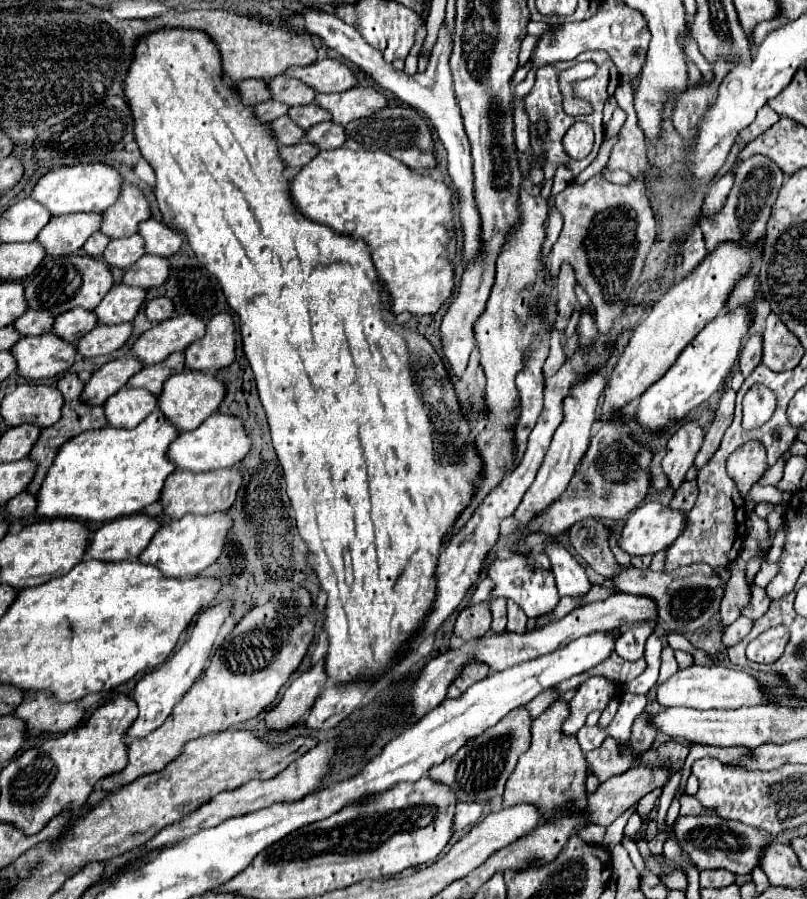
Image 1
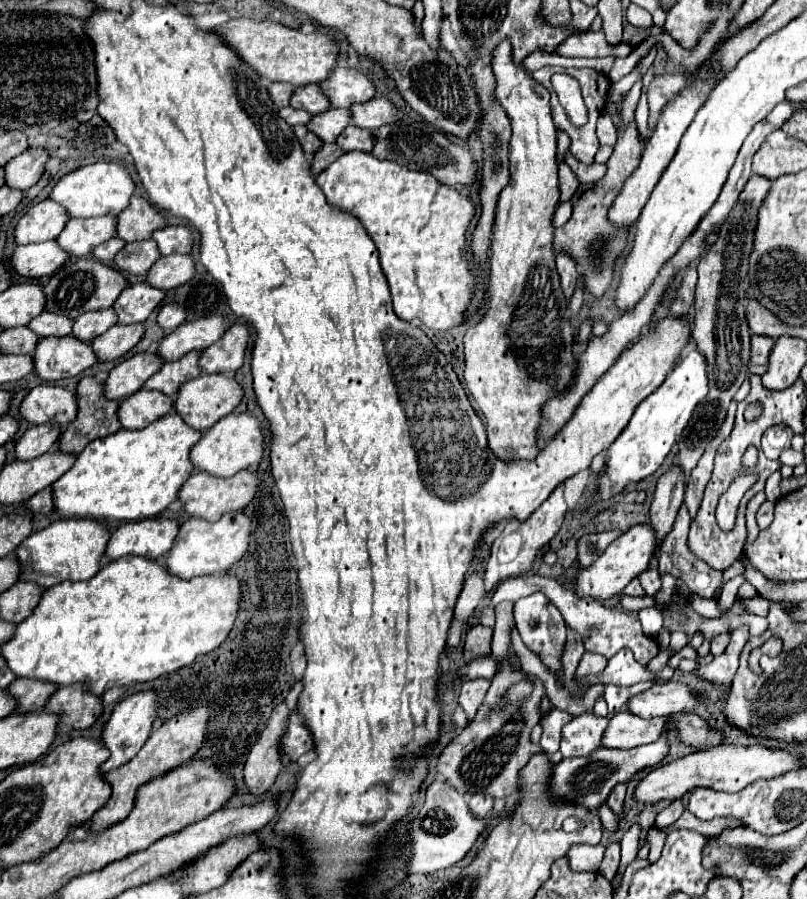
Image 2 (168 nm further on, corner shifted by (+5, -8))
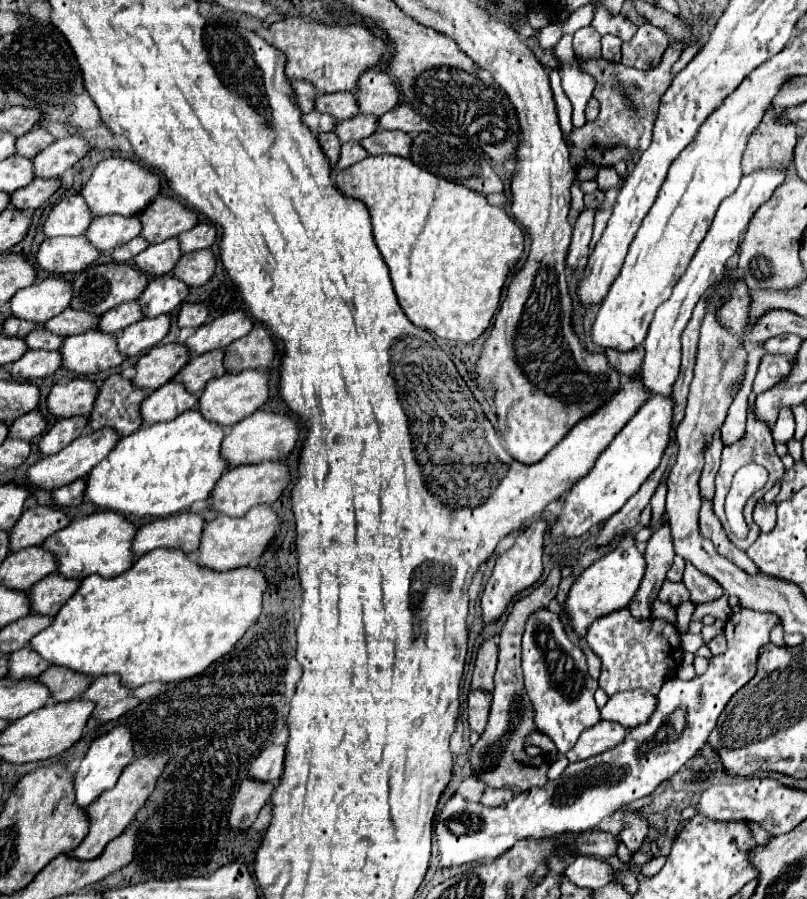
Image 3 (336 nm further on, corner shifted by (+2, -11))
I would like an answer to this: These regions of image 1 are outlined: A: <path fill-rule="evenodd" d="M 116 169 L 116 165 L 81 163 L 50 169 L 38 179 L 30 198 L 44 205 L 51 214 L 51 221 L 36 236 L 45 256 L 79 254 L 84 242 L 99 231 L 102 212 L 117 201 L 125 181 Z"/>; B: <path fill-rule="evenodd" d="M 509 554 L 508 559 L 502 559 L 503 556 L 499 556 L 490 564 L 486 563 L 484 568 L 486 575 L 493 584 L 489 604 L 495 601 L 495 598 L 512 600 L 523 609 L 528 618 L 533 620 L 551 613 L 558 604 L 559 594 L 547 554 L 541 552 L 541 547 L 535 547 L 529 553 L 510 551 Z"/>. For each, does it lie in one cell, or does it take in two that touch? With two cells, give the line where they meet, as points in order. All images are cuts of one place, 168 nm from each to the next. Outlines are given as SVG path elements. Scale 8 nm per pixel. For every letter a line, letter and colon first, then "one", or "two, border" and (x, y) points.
A: two, border (100, 214), (98, 212), (82, 211), (51, 216)
B: one

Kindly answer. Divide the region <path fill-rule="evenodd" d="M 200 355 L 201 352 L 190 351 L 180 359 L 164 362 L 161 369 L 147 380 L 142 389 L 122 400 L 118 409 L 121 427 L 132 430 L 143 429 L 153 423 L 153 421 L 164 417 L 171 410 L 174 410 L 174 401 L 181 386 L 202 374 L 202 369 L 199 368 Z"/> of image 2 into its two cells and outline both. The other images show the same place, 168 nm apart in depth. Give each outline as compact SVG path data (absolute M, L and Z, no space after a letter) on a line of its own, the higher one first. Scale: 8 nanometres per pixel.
M190 351L180 359L164 362L142 389L162 391L165 395L176 398L183 384L202 374L202 369L199 368L200 355L201 352Z
M139 389L122 400L118 409L120 425L123 429L143 429L174 410L174 401L162 391Z

